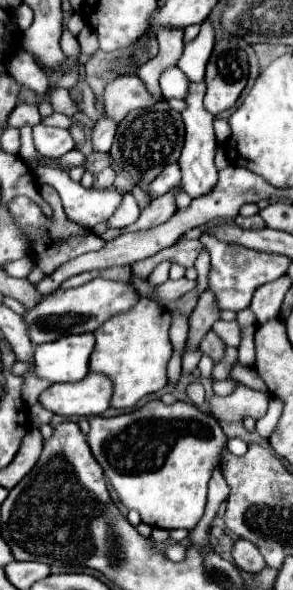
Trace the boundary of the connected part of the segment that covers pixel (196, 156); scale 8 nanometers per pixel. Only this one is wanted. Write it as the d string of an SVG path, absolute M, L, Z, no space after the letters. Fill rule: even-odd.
M191 83L189 95L185 99L187 109L181 113L185 123L185 145L179 157L179 169L183 175L183 191L187 191L191 197L199 197L211 189L211 185L217 183L217 167L213 163L215 151L217 151L217 137L213 131L213 115L203 107L203 95L205 95L205 83Z

